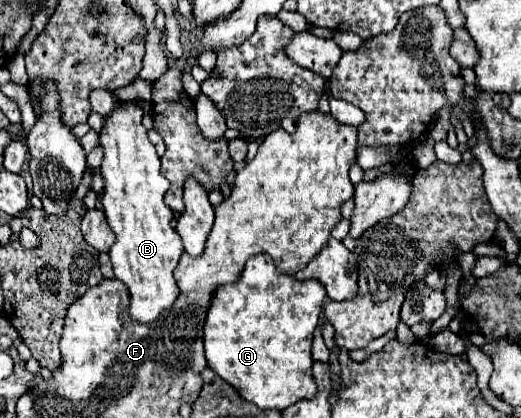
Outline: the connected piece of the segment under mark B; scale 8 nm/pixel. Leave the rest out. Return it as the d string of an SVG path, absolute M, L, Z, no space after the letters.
M120 106L106 118L100 132L104 160L100 172L104 176L102 208L110 228L116 234L116 244L110 248L114 274L130 290L128 312L134 322L156 322L162 312L174 306L180 290L174 280L174 270L184 252L180 234L172 228L174 212L164 202L164 192L170 182L160 174L160 158L142 126L142 110L138 106Z

